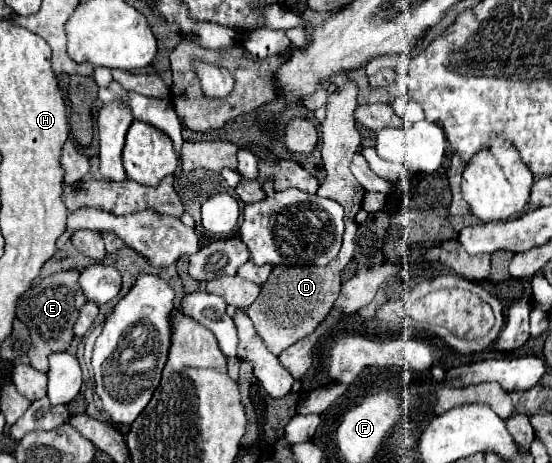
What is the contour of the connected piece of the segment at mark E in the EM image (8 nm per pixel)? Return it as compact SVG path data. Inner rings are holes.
M76 268L56 272L38 280L30 290L26 290L22 298L18 298L16 316L28 326L30 338L32 338L32 348L28 350L28 358L30 358L30 364L40 372L48 372L50 354L66 352L72 344L74 322L78 320L80 308L86 304L86 296L78 286L78 278L80 278L80 270Z

